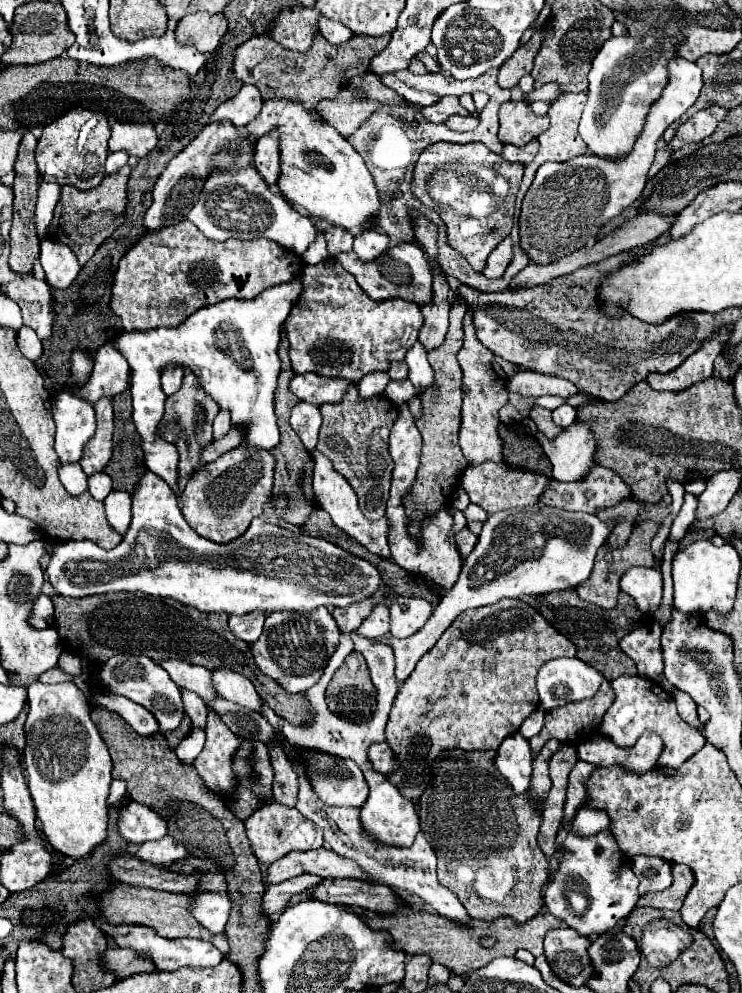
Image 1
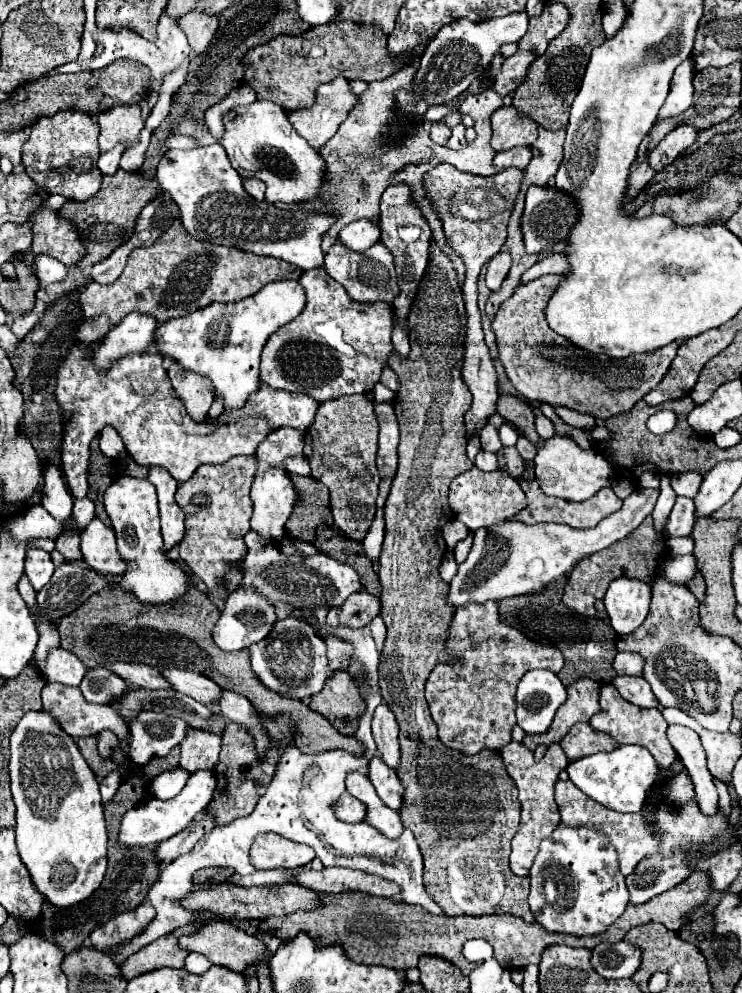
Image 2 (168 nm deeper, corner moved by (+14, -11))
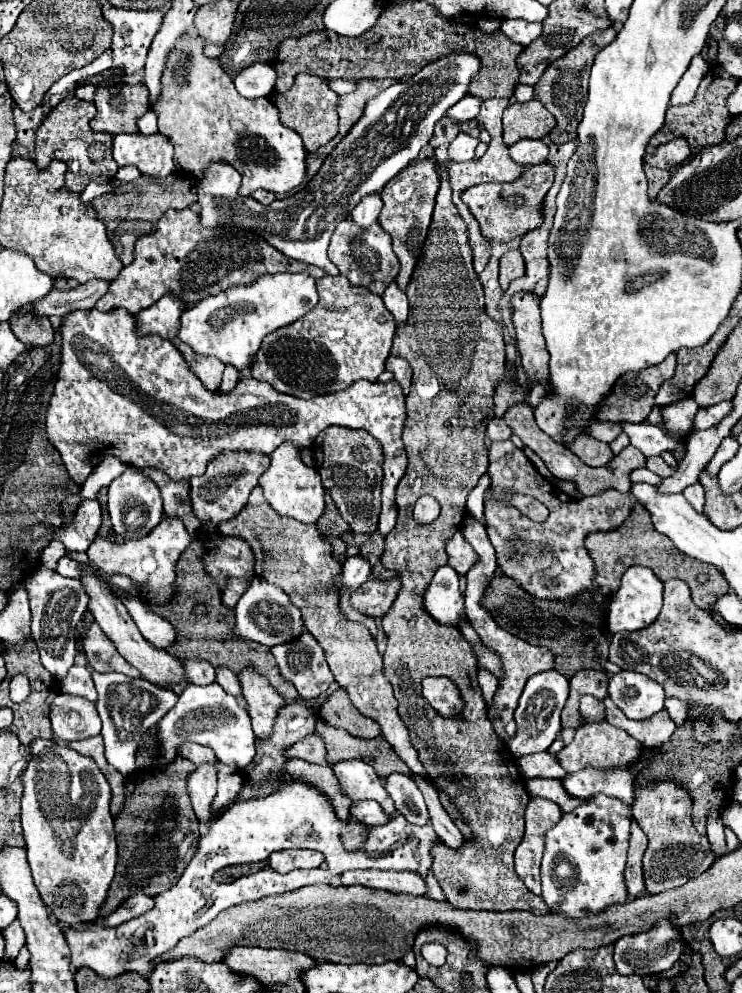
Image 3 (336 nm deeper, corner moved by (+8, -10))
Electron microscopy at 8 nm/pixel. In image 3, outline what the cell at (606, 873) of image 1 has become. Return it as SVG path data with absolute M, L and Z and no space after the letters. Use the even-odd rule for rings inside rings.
M592 794L586 804L576 806L572 812L562 814L562 820L546 832L546 850L542 858L542 898L550 906L554 914L566 914L568 918L582 918L586 914L598 914L606 906L626 902L626 886L624 886L624 866L626 852L630 842L630 806L618 798L610 798L606 794ZM566 860L570 864L568 876L558 874L558 862Z

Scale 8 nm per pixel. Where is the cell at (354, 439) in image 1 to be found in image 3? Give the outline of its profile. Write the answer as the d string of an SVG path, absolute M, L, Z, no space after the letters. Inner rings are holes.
M330 426L318 434L312 444L316 470L322 476L324 488L330 492L342 518L350 524L354 534L372 534L378 528L380 514L380 486L382 486L382 446L366 430L346 430Z

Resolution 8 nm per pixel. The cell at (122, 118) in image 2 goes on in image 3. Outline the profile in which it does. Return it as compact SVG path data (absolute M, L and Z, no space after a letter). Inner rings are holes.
M120 82L116 86L98 86L94 94L96 116L90 120L90 126L96 132L116 134L134 134L138 118L150 110L148 88L138 84Z

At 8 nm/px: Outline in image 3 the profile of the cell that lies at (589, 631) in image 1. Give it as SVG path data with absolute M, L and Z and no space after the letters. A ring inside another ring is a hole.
M496 572L486 586L482 606L490 610L494 622L502 630L522 638L528 644L550 648L554 654L554 670L566 674L566 678L572 678L580 668L602 670L600 660L606 660L606 652L610 646L606 616L600 614L592 606L592 602L588 608L588 602L588 594L582 594L572 602L536 600L534 596L522 592L522 588L518 588L514 582L510 582L510 578Z

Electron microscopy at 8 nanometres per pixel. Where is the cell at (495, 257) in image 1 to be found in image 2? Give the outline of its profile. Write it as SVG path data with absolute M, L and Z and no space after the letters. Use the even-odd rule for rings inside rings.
M500 251L500 253L496 253L496 255L490 259L488 271L486 271L486 287L488 287L490 291L498 291L498 289L500 289L504 277L508 275L510 263L512 263L512 259L510 259L510 253L508 253L508 251Z

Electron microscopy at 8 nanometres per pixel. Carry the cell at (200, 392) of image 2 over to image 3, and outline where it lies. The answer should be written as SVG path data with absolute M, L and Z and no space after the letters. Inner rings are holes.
M180 344L178 350L184 354L190 370L202 380L202 384L208 390L218 390L220 378L222 378L222 372L224 372L224 364L218 358L208 358L208 356L196 354L188 344Z

